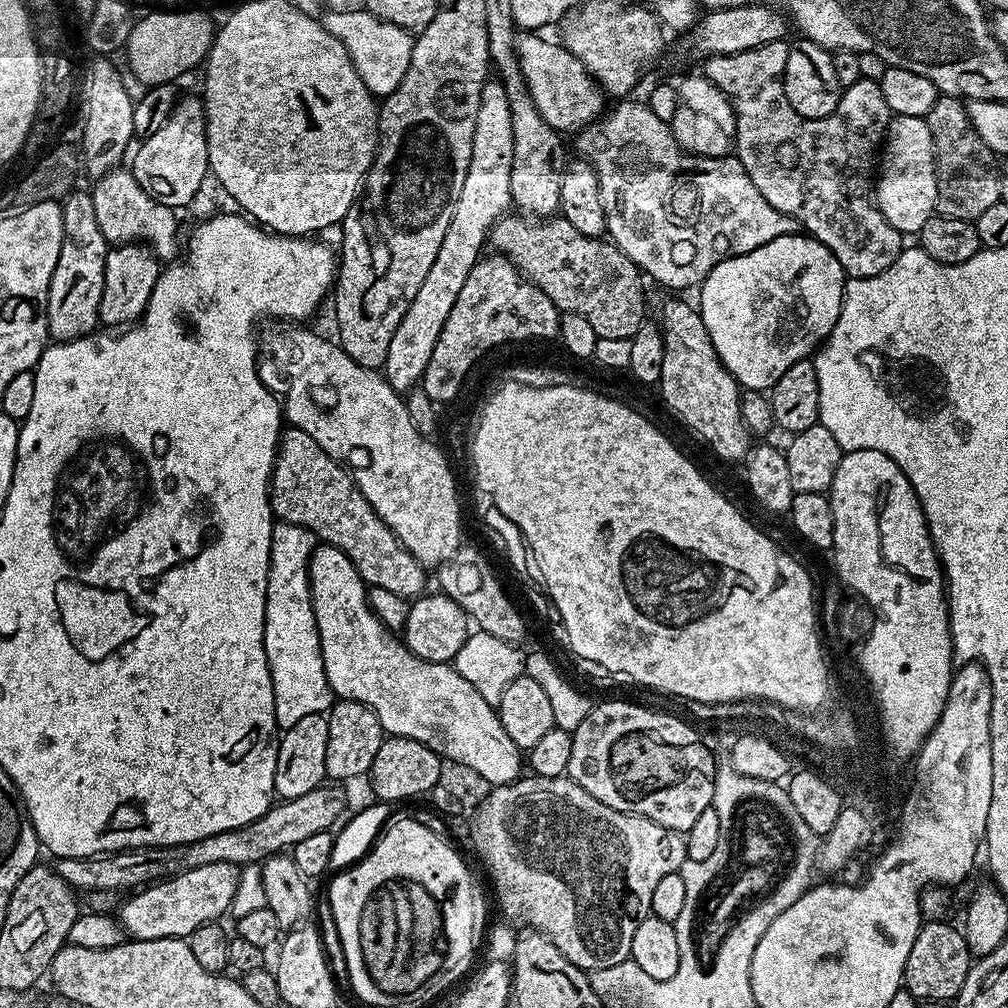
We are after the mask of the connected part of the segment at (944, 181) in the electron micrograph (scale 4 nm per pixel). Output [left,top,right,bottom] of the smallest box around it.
[926,95,1001,222]

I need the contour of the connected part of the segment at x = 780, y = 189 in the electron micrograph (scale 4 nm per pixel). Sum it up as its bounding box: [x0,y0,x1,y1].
[703,40,906,277]

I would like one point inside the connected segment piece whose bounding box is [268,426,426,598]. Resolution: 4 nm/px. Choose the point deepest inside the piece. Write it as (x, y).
(308, 488)

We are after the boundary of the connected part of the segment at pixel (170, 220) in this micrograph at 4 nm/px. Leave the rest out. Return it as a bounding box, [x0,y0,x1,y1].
[90,166,177,262]

